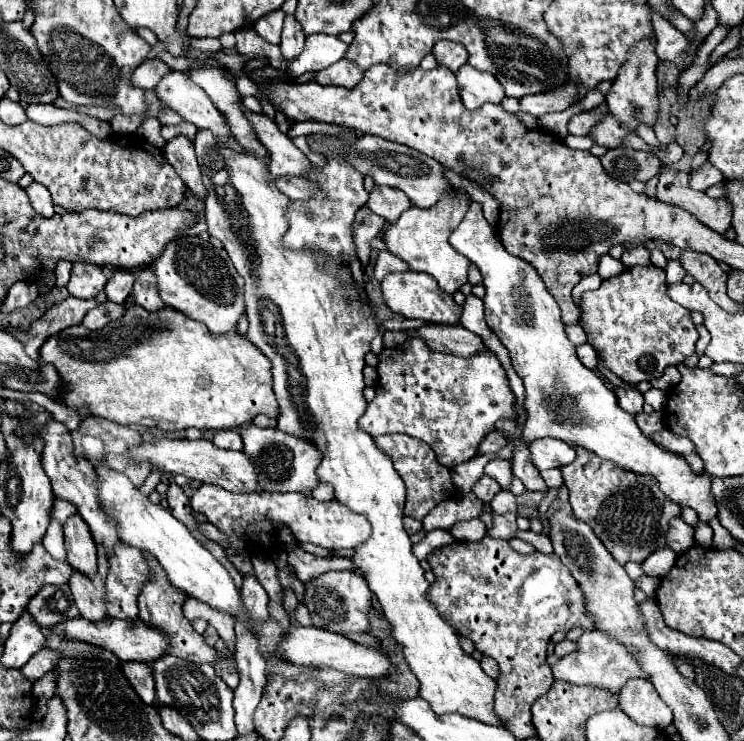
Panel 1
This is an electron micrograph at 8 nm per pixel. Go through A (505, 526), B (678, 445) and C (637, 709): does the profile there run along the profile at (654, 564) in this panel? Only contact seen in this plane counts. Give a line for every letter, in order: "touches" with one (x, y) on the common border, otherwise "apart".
A: apart
B: apart
C: apart

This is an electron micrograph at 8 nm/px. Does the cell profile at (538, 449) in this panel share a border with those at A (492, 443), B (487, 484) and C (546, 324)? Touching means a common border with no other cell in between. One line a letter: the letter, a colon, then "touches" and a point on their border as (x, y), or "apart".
A: apart
B: apart
C: touches (551, 437)

